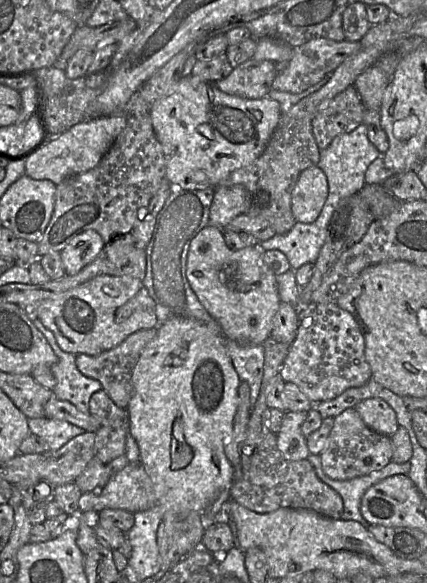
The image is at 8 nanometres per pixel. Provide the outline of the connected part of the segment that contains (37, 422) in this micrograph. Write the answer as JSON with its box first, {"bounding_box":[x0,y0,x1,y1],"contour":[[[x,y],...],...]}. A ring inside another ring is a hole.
{"bounding_box":[28,418,85,452],"contour":[[[28,418],[28,426],[30,432],[42,438],[48,445],[48,452],[58,451],[63,445],[76,436],[85,432],[84,429],[75,426],[64,420],[50,419],[50,418]]]}

